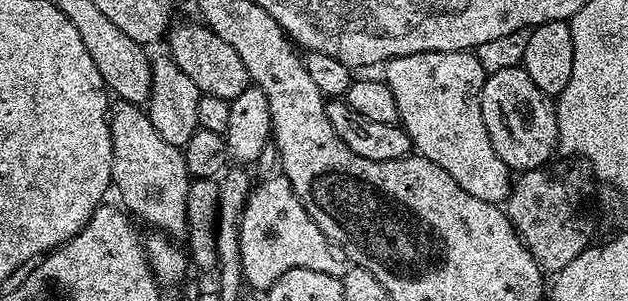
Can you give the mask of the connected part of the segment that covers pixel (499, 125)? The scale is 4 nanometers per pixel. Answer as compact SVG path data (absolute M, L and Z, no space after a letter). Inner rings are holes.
M521 65L504 67L504 71L496 71L487 76L482 88L482 114L484 127L488 127L488 139L492 139L492 147L496 147L496 155L504 159L504 163L511 171L525 171L528 169L541 169L546 160L553 155L558 144L558 110L555 102L528 75L528 71Z

